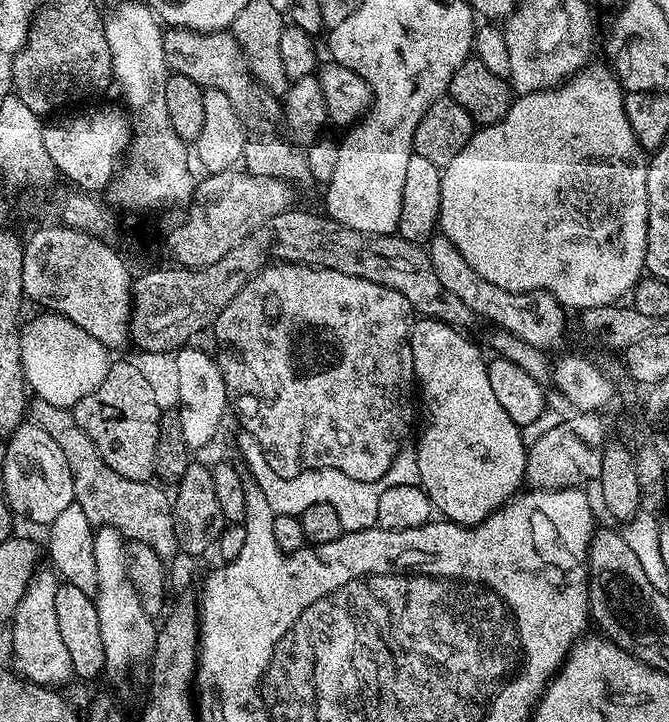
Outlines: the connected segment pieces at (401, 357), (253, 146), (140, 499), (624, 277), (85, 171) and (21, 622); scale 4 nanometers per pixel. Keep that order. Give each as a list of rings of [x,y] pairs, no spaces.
[[[273,262],[262,269],[222,310],[214,325],[216,332],[216,363],[222,370],[222,378],[226,382],[228,399],[231,407],[236,408],[236,416],[240,419],[240,428],[254,438],[258,438],[258,446],[266,454],[274,474],[279,476],[297,476],[303,472],[317,472],[320,468],[333,468],[339,472],[350,474],[350,478],[358,478],[362,482],[381,480],[400,453],[404,440],[408,436],[408,427],[412,424],[412,392],[414,396],[414,373],[412,370],[412,325],[414,313],[410,302],[398,290],[390,290],[386,286],[378,286],[378,282],[370,282],[366,278],[354,278],[350,274],[342,274],[329,268],[314,268],[311,264],[286,264]]]
[[[172,28],[164,32],[164,57],[169,69],[175,70],[179,75],[186,78],[194,78],[200,87],[207,90],[217,88],[230,98],[234,105],[234,111],[244,127],[244,159],[243,167],[254,176],[273,176],[279,180],[287,180],[293,185],[309,183],[312,175],[308,169],[307,155],[282,131],[282,104],[274,93],[265,88],[248,67],[248,59],[244,56],[244,50],[236,41],[231,31],[219,32],[193,32],[191,28]]]
[[[33,399],[30,404],[30,420],[62,449],[66,454],[66,462],[70,466],[70,474],[74,482],[75,504],[82,506],[86,518],[93,526],[116,528],[129,541],[145,544],[154,549],[159,556],[171,558],[177,555],[176,531],[172,517],[172,500],[163,492],[161,485],[146,480],[131,480],[122,478],[118,470],[110,470],[106,462],[98,454],[94,442],[78,426],[74,414],[62,406],[50,406],[50,402]]]
[[[589,63],[575,76],[547,92],[531,92],[525,96],[517,95],[508,105],[508,113],[498,123],[480,126],[473,131],[470,142],[462,146],[458,158],[443,165],[442,202],[440,203],[439,231],[486,282],[502,286],[511,292],[549,292],[565,309],[583,310],[597,308],[623,301],[645,275],[644,259],[648,245],[648,195],[646,194],[646,174],[648,160],[638,138],[626,118],[624,89],[616,79],[612,69],[603,63]]]
[[[106,106],[64,118],[43,129],[43,145],[57,171],[79,189],[103,191],[115,175],[119,158],[131,143],[131,121],[121,107]]]
[[[45,566],[33,572],[28,589],[24,592],[22,602],[16,608],[10,621],[12,628],[12,656],[16,659],[15,671],[23,679],[34,684],[61,686],[73,679],[70,666],[70,653],[62,643],[62,633],[58,630],[58,618],[54,611],[54,594],[58,576],[51,567]]]

